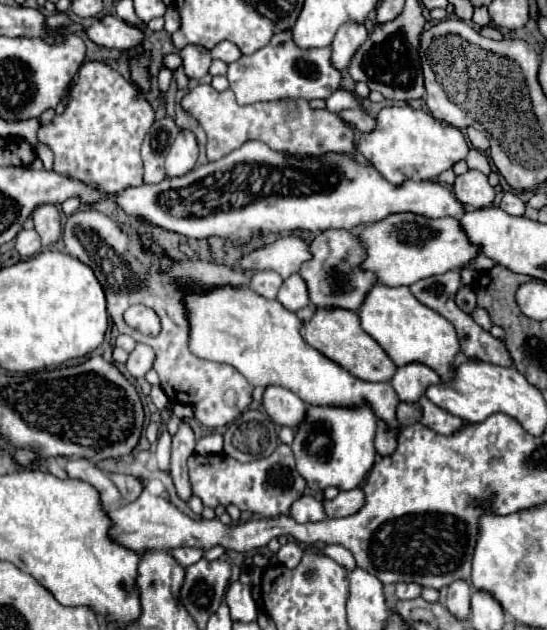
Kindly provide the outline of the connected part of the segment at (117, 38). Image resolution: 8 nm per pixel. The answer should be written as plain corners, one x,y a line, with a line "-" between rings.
103,16
103,18
95,20
87,28
87,36
97,46
119,48
119,50
137,48
145,42
145,34
139,26
127,24
125,20
121,20
117,16

